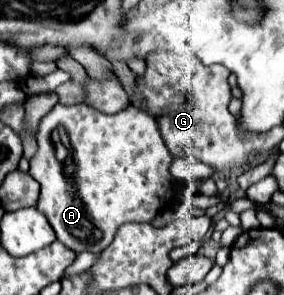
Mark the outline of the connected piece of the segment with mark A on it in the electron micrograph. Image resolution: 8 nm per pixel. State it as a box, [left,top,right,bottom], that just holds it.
[29,103,173,253]

